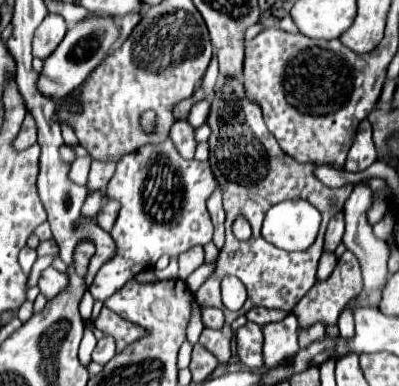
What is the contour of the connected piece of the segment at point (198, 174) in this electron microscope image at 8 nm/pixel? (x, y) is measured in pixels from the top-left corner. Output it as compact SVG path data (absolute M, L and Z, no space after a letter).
M173 141L143 145L137 153L127 153L116 165L107 185L107 197L121 203L119 217L111 231L117 243L117 257L105 263L95 275L89 291L97 301L105 301L139 271L151 269L161 255L177 257L195 245L205 245L213 237L213 223L205 201L217 181L209 163L183 159Z

